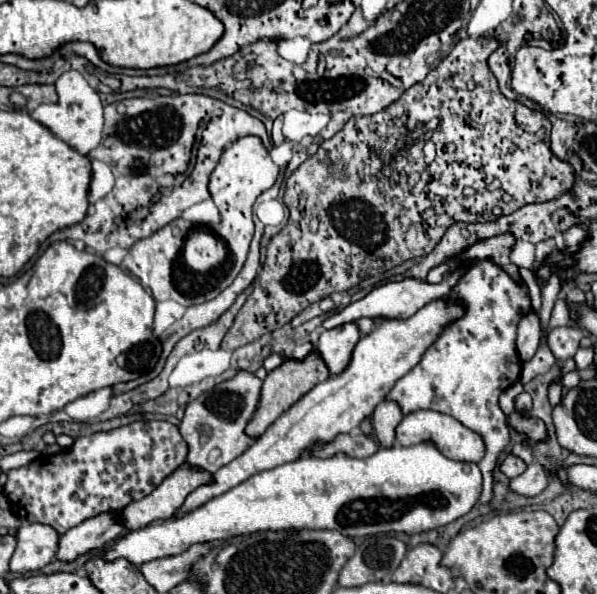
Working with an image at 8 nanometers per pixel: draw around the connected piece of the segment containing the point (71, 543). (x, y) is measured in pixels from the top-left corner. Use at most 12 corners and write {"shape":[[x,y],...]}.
{"shape":[[118,511],[66,531],[54,559],[70,563],[100,551],[124,527]]}

